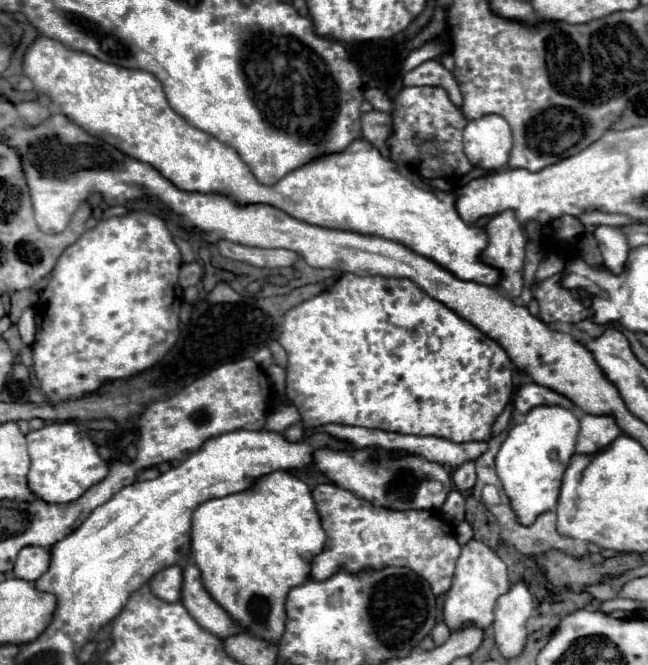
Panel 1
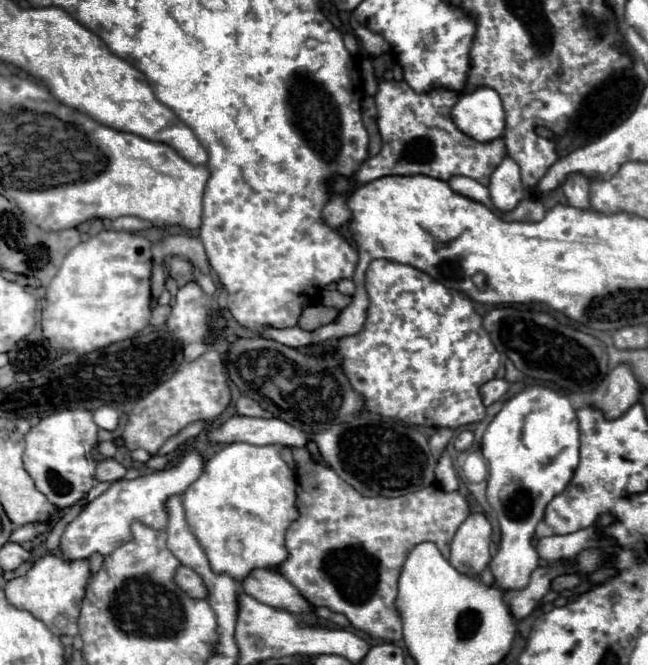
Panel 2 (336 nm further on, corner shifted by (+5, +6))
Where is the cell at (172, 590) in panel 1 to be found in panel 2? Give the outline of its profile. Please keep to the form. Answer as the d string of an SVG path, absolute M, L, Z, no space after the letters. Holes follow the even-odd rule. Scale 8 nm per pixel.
M184 565L178 567L178 571L176 571L176 583L190 597L196 597L196 599L206 599L208 597L208 591L206 591L206 585L204 585L202 577L198 577L198 573L194 573L190 567L184 567Z

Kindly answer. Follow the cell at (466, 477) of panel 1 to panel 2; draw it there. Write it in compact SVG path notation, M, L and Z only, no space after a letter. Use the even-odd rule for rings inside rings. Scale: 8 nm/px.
M462 429L462 431L458 433L458 437L454 439L454 447L456 447L456 451L466 451L466 449L470 449L472 441L474 441L474 435L472 435L472 431L468 431L468 429Z

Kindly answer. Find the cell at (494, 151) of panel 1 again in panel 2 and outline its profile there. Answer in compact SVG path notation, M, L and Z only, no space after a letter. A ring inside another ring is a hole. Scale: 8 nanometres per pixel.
M476 87L474 91L462 93L452 107L452 121L476 141L486 143L498 139L506 127L502 99L490 87Z

